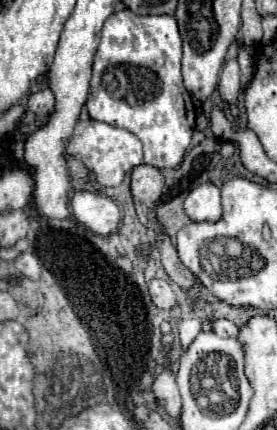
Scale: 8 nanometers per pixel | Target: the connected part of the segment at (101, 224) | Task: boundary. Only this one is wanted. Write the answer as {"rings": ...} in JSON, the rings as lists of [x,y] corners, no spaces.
{"rings":[[[80,190],[70,202],[72,215],[96,234],[112,234],[120,224],[119,207],[110,197],[97,191]]]}

